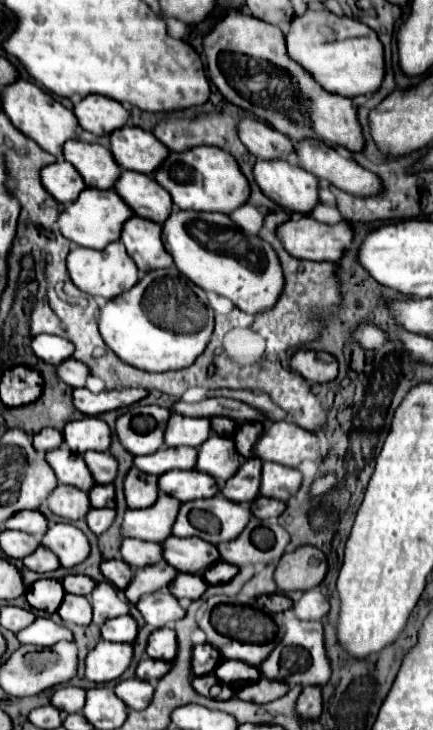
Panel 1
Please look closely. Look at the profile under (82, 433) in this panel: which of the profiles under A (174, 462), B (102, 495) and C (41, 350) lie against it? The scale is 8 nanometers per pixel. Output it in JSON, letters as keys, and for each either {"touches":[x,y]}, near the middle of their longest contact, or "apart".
{"A":"apart","B":"apart","C":"apart"}

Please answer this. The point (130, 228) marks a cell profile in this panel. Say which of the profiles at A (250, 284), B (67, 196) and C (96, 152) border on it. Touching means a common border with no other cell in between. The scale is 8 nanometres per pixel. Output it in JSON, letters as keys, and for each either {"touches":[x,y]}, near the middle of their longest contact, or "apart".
{"A":{"touches":[165,246]},"B":"apart","C":"apart"}

